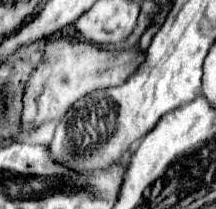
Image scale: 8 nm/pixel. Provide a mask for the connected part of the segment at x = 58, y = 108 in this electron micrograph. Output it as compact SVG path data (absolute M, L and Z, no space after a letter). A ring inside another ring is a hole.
M68 37L50 41L44 53L44 61L40 63L40 67L32 73L28 81L26 97L24 97L24 111L20 119L21 127L36 129L64 115L74 101L88 95L90 91L124 83L124 79L128 79L128 75L132 75L132 71L136 71L136 67L142 61L144 61L144 53L140 53L138 47L128 49L128 51L104 51L88 43L70 41ZM40 95L42 95L42 101L38 101Z

